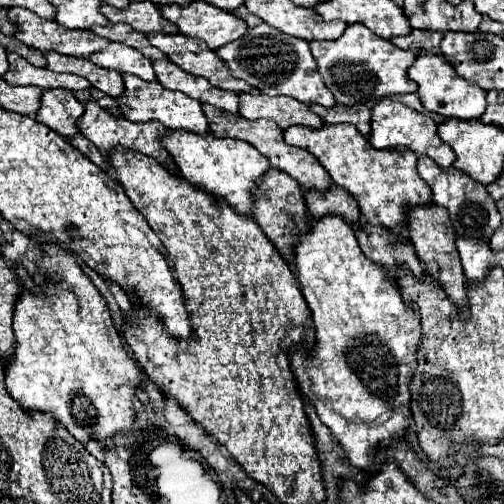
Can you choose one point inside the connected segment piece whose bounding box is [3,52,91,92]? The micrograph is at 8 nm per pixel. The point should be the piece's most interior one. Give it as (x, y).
(21, 73)

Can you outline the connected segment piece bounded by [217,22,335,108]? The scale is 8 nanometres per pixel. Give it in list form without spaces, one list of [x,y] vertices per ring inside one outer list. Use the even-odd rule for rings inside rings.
[[[265,22],[255,28],[249,28],[245,36],[219,48],[217,56],[227,64],[233,78],[245,80],[249,86],[261,90],[267,96],[285,94],[303,104],[317,102],[325,108],[335,106],[333,94],[327,90],[321,74],[317,72],[317,64],[311,56],[309,44],[301,38],[293,38],[289,34],[279,32]]]

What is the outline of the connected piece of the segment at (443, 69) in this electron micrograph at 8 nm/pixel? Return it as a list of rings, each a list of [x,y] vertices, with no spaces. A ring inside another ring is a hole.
[[[421,52],[413,66],[407,70],[409,78],[417,82],[421,104],[429,112],[437,112],[445,118],[461,118],[461,120],[477,120],[485,112],[485,90],[481,86],[475,86],[473,82],[467,82],[459,74],[455,74],[453,66],[441,52]]]

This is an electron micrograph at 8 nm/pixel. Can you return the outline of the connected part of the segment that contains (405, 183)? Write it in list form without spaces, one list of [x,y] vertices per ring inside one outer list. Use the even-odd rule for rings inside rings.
[[[323,124],[317,130],[291,126],[285,130],[285,142],[315,154],[321,166],[329,172],[331,180],[353,194],[369,224],[391,228],[399,236],[405,232],[405,210],[415,204],[429,204],[431,200],[429,186],[425,186],[425,180],[419,178],[417,154],[413,150],[377,150],[355,126]]]

